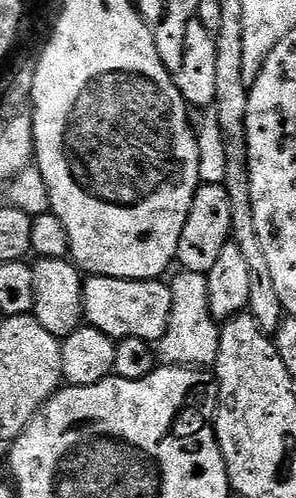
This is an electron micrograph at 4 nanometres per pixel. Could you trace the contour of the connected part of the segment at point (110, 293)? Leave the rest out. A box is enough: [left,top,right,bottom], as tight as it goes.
[83,276,171,342]

